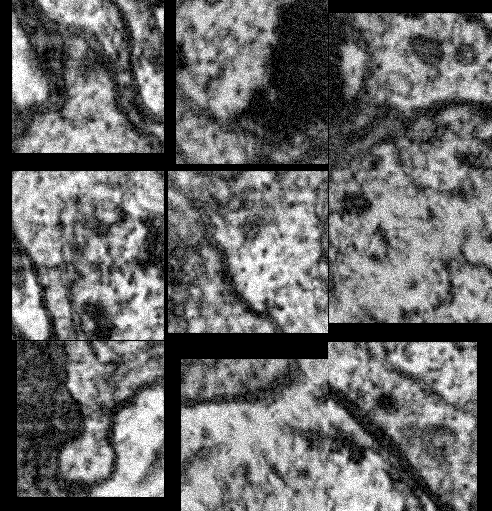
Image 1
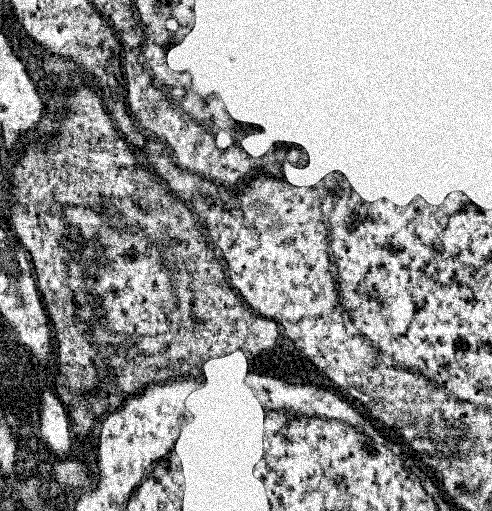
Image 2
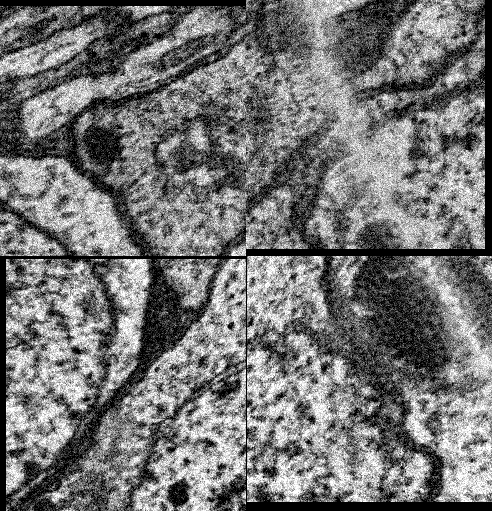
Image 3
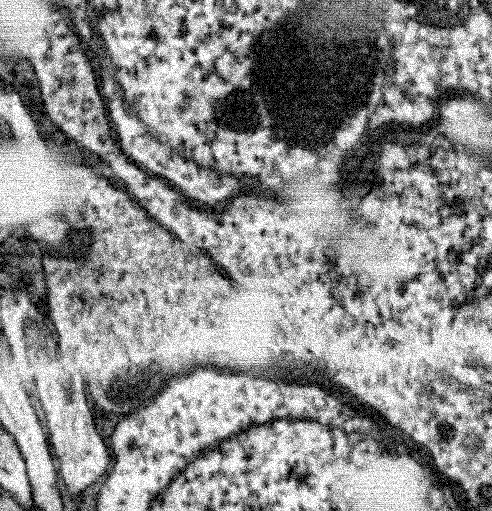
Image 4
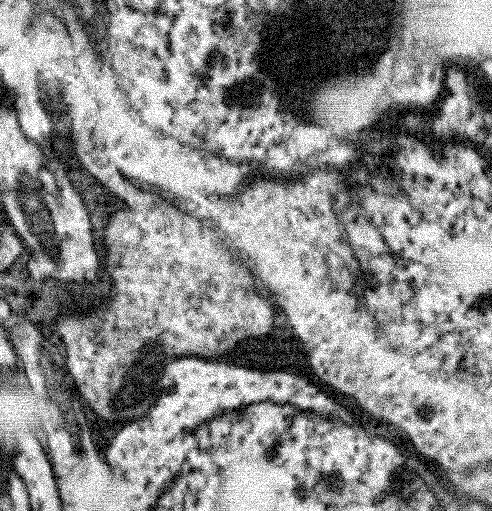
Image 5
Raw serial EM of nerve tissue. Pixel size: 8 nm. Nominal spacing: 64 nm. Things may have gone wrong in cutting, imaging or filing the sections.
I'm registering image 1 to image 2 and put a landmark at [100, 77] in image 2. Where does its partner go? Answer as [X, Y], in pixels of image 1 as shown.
[108, 66]

